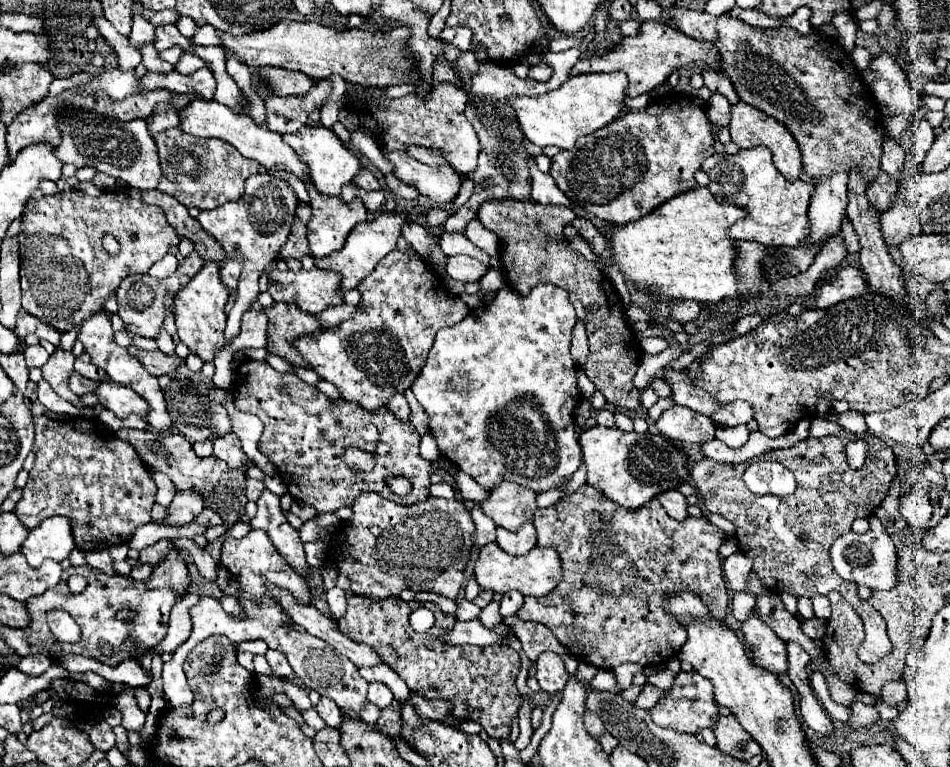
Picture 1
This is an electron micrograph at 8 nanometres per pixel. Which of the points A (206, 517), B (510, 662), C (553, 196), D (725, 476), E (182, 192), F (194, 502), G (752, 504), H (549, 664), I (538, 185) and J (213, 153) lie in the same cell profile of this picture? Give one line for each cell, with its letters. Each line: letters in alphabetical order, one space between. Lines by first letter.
A
B
C I
D G
E J
F
H

